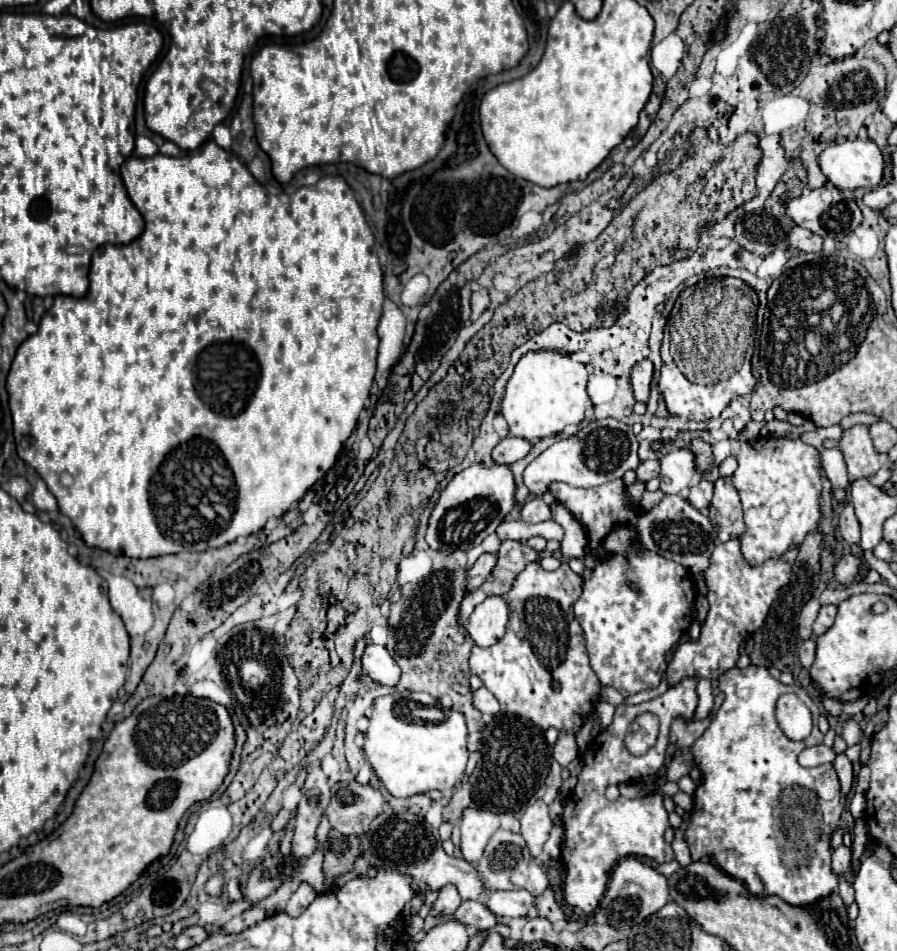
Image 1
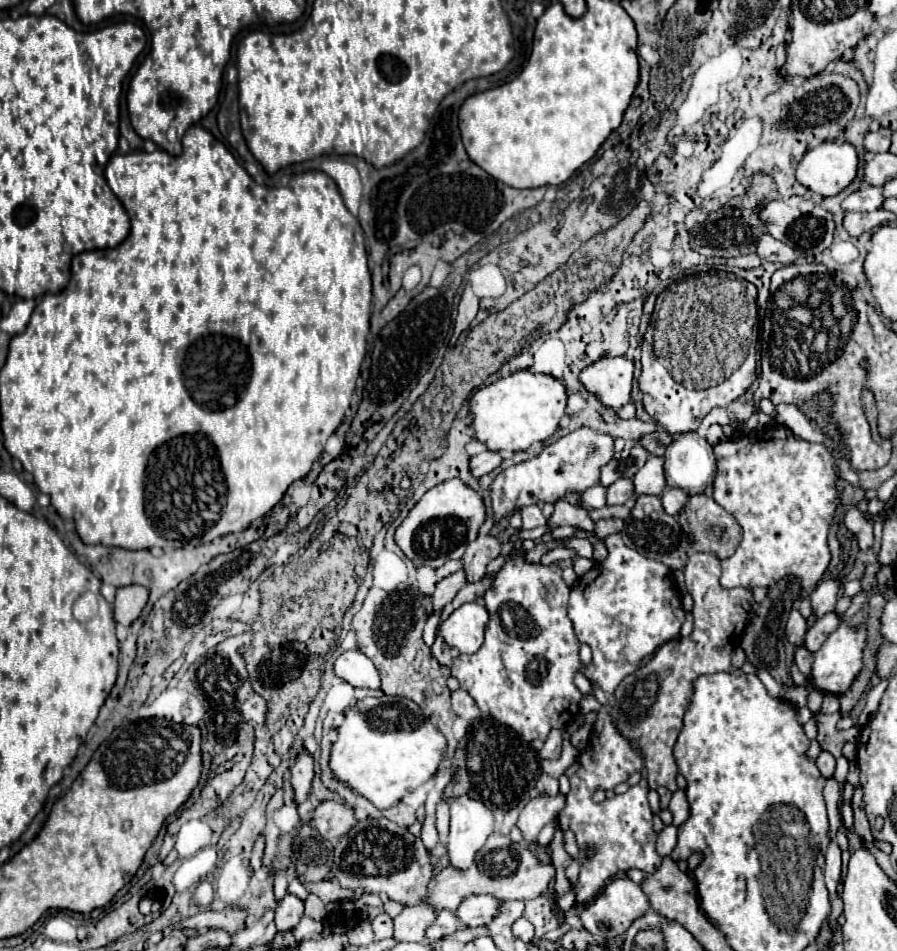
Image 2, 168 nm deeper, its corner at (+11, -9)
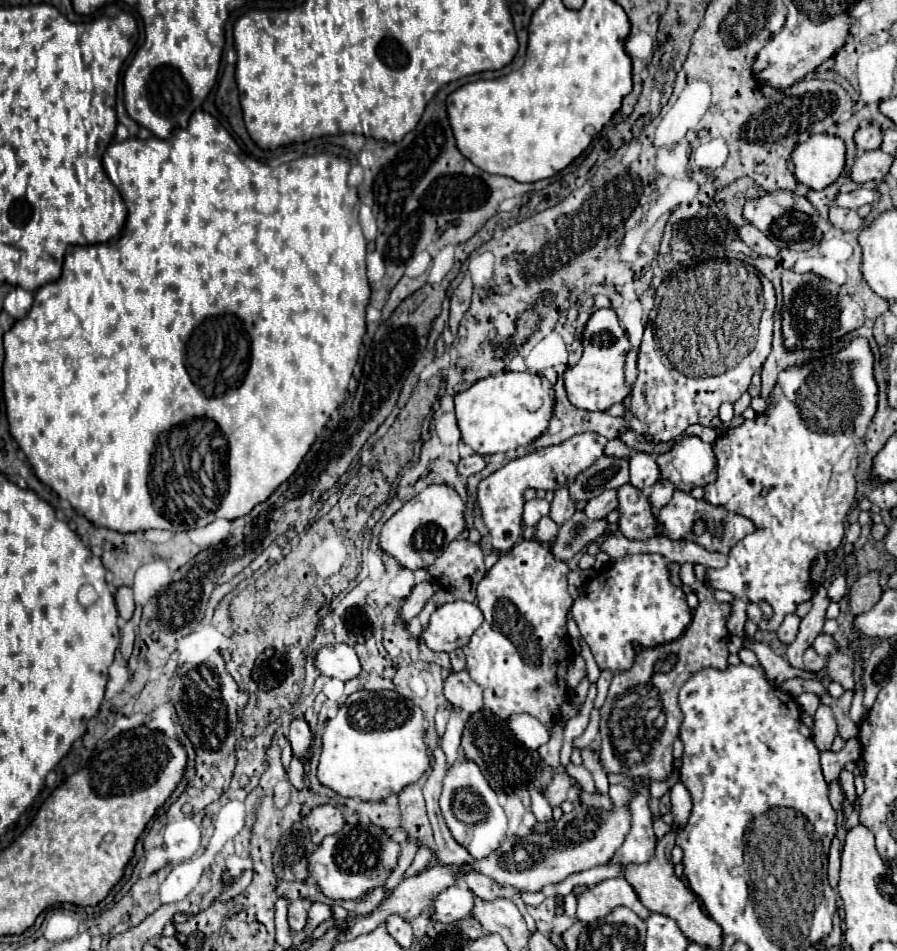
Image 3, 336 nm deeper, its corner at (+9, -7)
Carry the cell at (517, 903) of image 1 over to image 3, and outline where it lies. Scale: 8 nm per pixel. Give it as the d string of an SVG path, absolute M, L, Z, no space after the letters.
M460 881L458 885L448 887L444 893L440 893L440 897L436 897L432 917L440 923L454 923L460 919L470 919L472 909L474 909L474 895L466 887L466 883Z

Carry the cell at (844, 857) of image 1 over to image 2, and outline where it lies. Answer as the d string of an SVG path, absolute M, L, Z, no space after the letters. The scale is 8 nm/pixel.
M832 841L826 851L826 867L824 867L824 881L828 891L836 891L838 879L840 879L840 847L836 841Z

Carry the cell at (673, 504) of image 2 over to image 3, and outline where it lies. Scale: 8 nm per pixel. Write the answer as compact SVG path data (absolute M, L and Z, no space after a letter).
M660 479L654 487L652 487L652 493L650 493L650 505L654 511L660 511L664 505L668 505L672 501L672 495L674 495L674 485L670 481L664 481Z

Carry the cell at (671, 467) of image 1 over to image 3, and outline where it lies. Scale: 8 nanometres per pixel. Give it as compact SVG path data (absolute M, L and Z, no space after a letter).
M632 453L630 457L630 483L636 489L650 489L660 479L658 463L648 453Z

